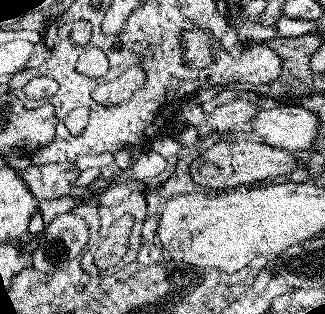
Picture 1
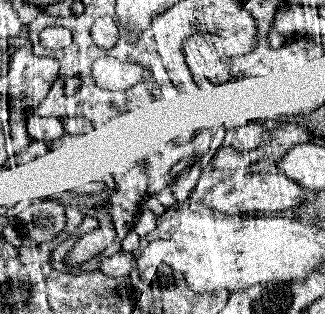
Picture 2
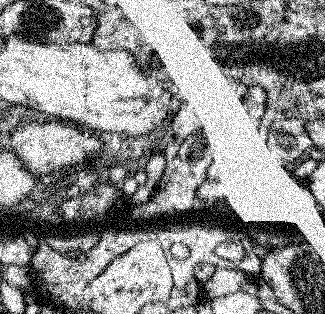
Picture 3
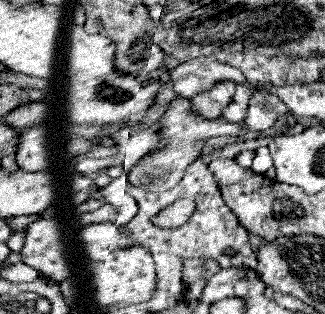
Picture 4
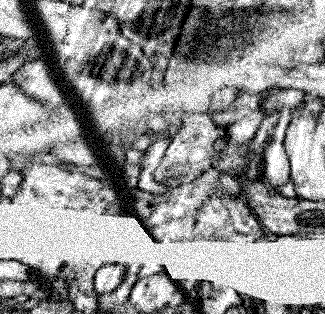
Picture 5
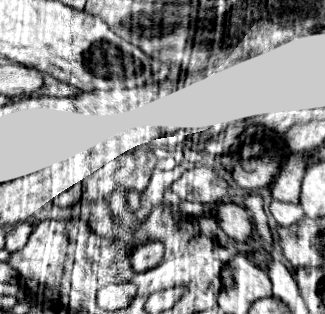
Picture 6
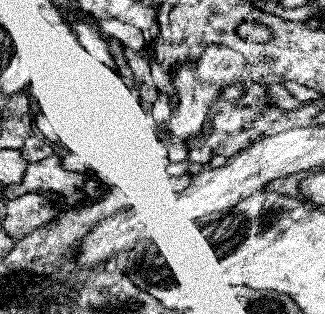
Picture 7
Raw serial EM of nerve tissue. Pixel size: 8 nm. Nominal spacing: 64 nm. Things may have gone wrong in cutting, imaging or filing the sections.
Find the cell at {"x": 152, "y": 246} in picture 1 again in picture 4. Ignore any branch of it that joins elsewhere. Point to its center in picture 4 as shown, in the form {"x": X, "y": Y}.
{"x": 196, "y": 76}

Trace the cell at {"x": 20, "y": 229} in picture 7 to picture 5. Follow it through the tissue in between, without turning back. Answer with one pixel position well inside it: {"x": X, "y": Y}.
{"x": 283, "y": 100}

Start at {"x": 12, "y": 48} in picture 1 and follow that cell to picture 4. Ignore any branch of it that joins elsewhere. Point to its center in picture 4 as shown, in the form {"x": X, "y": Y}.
{"x": 224, "y": 311}

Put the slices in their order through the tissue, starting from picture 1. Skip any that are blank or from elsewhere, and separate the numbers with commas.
1, 2, 3, 4, 5, 6, 7

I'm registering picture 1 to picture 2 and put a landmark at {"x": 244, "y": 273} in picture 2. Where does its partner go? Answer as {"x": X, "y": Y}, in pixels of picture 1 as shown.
{"x": 277, "y": 240}

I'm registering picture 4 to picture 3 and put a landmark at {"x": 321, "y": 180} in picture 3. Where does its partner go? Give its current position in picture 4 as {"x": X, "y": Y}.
{"x": 285, "y": 148}

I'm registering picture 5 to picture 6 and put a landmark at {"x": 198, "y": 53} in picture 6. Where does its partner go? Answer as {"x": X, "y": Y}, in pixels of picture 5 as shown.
{"x": 188, "y": 58}

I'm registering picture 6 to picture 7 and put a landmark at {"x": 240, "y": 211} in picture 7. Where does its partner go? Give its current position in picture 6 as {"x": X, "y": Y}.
{"x": 87, "y": 80}

